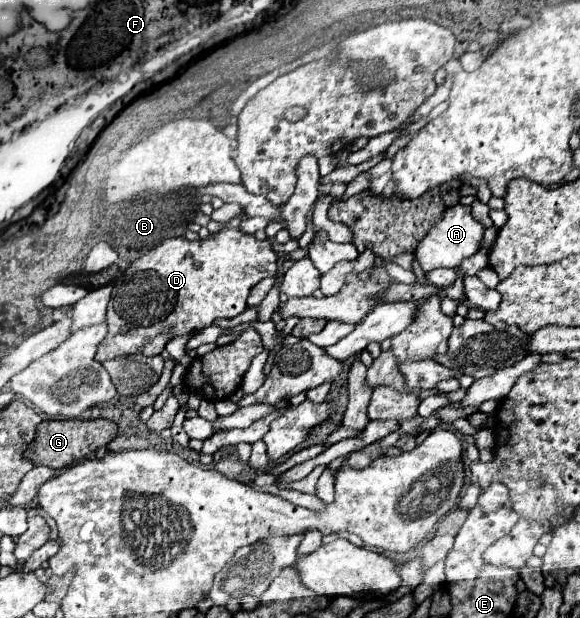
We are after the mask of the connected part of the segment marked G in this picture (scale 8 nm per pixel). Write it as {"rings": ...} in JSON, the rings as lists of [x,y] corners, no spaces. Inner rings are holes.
{"rings":[[[43,420],[37,428],[35,440],[23,452],[23,458],[33,464],[45,464],[47,468],[61,470],[83,458],[89,458],[91,450],[107,446],[115,436],[115,422],[111,420]]]}

